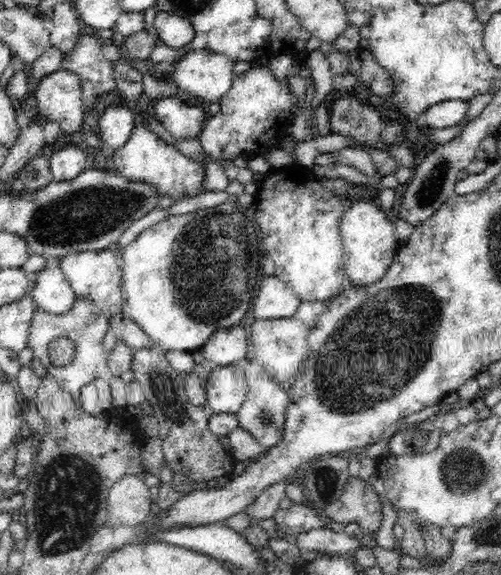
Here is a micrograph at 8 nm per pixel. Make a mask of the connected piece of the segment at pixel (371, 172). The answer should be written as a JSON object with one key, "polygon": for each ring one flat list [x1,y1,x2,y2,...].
{"polygon":[[359,146,345,147,333,153,323,153,315,158,313,165,323,167,327,164,347,164,361,170,367,176,380,176,366,149]]}

